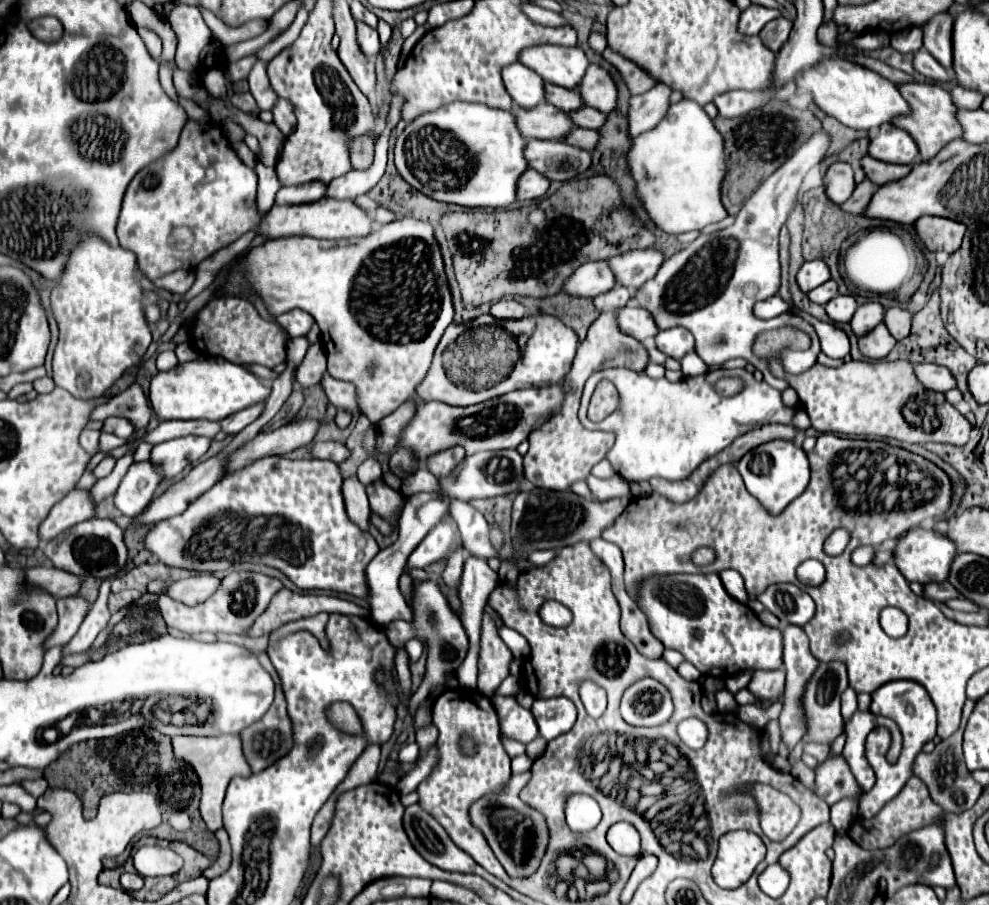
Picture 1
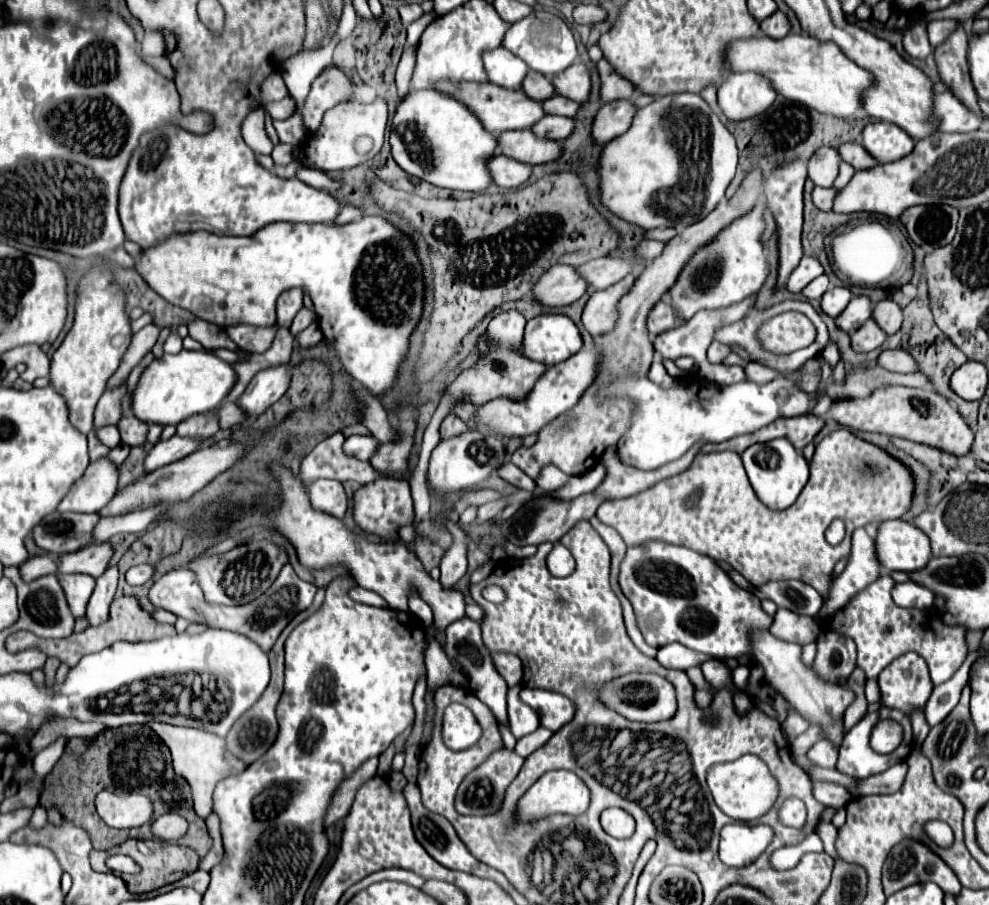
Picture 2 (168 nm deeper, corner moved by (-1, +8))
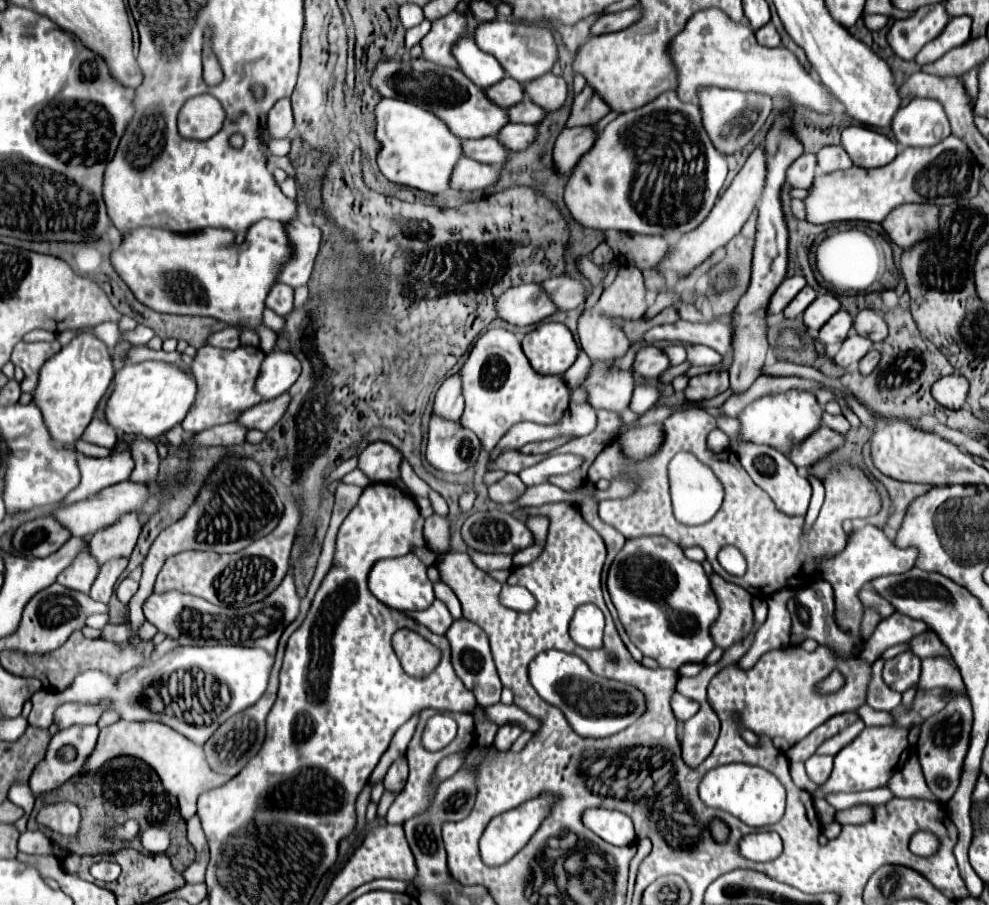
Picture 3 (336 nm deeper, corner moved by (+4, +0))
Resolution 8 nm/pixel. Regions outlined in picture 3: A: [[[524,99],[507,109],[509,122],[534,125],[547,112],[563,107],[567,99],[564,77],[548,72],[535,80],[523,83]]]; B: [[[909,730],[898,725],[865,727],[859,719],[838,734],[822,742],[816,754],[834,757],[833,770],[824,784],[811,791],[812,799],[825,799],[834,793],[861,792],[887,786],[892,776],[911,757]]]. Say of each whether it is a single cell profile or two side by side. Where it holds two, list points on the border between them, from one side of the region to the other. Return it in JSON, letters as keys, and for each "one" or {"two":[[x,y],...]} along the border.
{"A":{"two":[[525,96],[536,104],[547,111]]},"B":{"two":[[865,727],[842,747],[835,756]]}}

